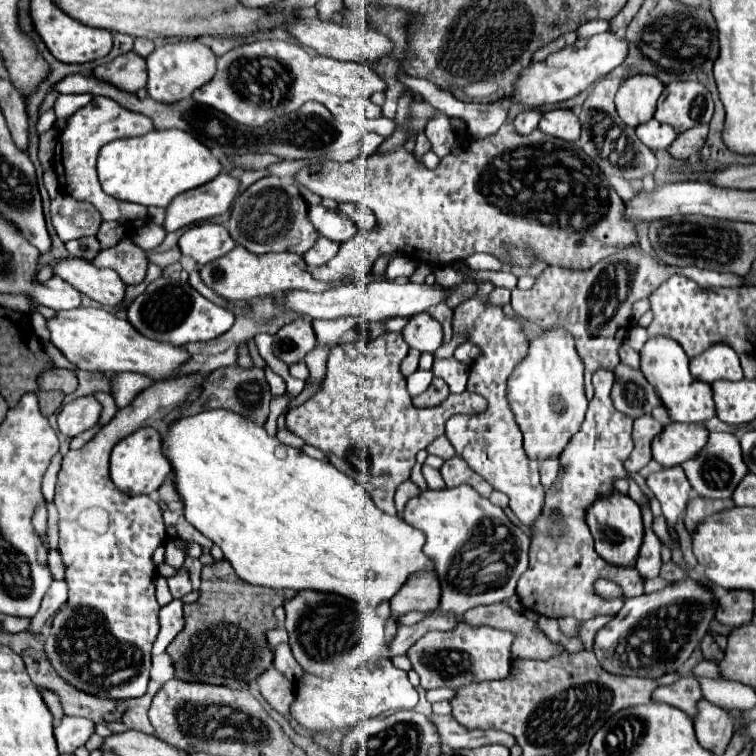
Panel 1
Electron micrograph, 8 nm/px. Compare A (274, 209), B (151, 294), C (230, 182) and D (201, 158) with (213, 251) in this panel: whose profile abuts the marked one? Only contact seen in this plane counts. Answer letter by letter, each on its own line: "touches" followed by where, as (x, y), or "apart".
A: touches (230, 235)
B: apart
C: touches (202, 222)
D: apart

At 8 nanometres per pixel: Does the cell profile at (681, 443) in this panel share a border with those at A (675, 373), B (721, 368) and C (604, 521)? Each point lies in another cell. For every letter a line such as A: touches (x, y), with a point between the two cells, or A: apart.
A: touches (686, 422)
B: apart
C: apart

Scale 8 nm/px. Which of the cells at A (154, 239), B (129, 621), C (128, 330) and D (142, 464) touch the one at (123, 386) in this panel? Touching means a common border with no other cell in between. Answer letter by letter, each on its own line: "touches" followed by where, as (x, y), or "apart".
A: apart
B: touches (136, 395)
C: touches (134, 371)
D: apart

